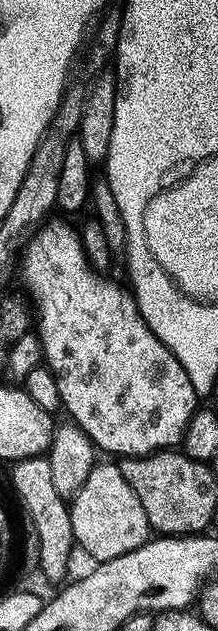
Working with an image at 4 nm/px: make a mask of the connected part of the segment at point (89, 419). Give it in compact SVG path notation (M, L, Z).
M47 219L27 241L20 256L20 274L22 270L22 280L34 295L32 308L36 313L42 359L56 378L64 412L88 434L95 449L102 451L103 448L118 456L114 458L150 456L181 445L188 422L200 404L199 394L184 366L146 325L133 295L125 287L122 289L98 277L101 275L86 256L79 229L54 219Z

